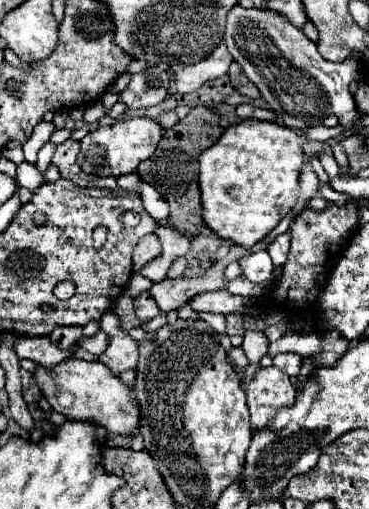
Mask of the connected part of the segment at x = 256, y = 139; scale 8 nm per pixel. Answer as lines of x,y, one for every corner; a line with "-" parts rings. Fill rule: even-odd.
248,118
228,126
220,140
198,158
198,182
204,208
202,218
208,228
216,236
246,248
252,248
262,240
296,204
300,170
306,160
302,150
304,142
308,142
308,138
300,130
292,130
276,122

